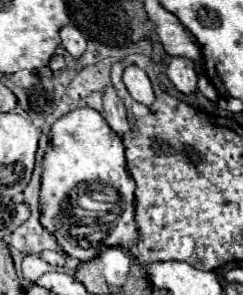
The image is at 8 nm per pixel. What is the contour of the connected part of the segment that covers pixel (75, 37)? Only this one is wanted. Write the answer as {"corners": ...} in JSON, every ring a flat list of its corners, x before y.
{"corners":[[66,24,60,28,60,38,62,38,62,46,74,56,74,58,80,58,82,52,86,50,86,38,84,34,72,26,72,24]]}

